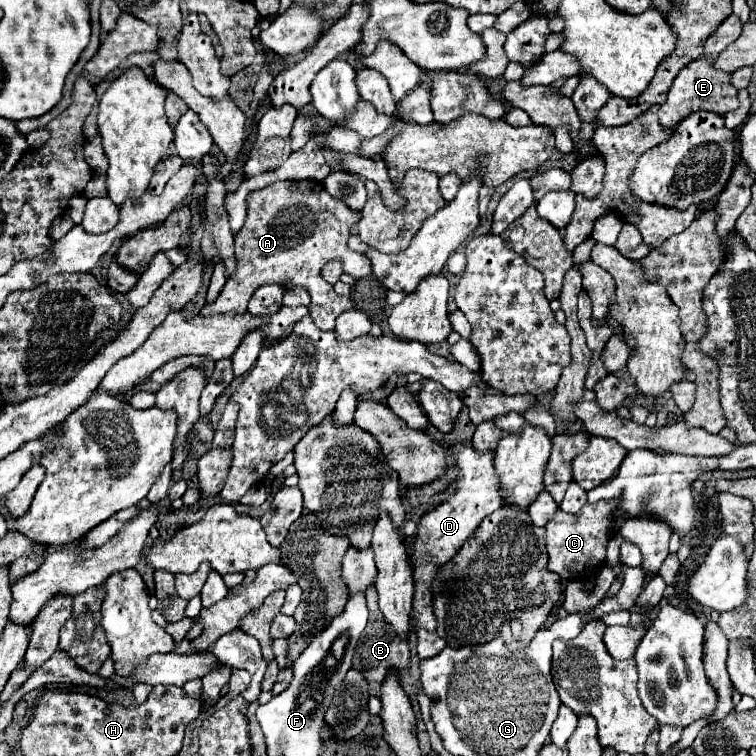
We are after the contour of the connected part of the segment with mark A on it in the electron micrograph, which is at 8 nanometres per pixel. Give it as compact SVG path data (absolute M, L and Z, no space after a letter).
M277 181L261 191L255 191L247 199L247 219L245 227L239 231L235 237L235 257L237 257L237 269L225 283L221 295L205 305L201 309L203 315L215 315L215 313L243 313L247 311L247 303L253 295L253 291L265 283L279 283L283 287L295 287L295 285L305 285L307 291L311 293L311 305L309 305L309 317L313 317L313 323L323 329L323 331L333 331L335 319L353 307L349 297L337 295L333 291L333 285L329 285L321 277L321 267L333 259L343 261L343 269L347 275L353 277L365 277L371 273L371 261L363 253L349 251L347 239L351 235L351 227L357 225L359 213L353 213L343 199L331 197L321 183L317 181Z

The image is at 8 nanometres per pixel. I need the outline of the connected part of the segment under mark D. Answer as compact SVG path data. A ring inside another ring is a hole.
M457 445L457 467L459 467L459 479L457 479L457 491L447 497L441 505L437 505L433 511L421 517L419 531L415 537L415 549L411 555L413 569L415 569L415 595L413 595L413 611L411 611L411 629L417 633L417 653L419 659L435 657L443 651L445 641L437 637L437 621L433 615L433 593L431 583L435 581L435 575L439 567L443 567L449 559L455 557L455 553L463 547L463 543L475 533L475 527L481 525L483 517L497 511L501 505L499 499L499 475L493 467L493 453L487 451L479 455L469 445Z

